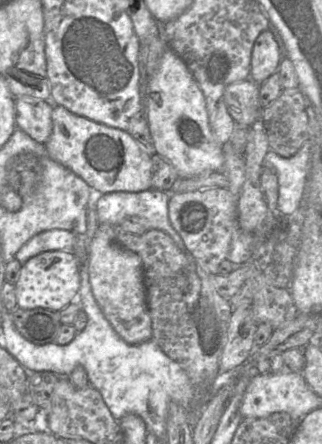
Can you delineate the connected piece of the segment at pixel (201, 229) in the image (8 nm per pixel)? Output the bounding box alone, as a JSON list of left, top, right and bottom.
[168,188,237,275]

